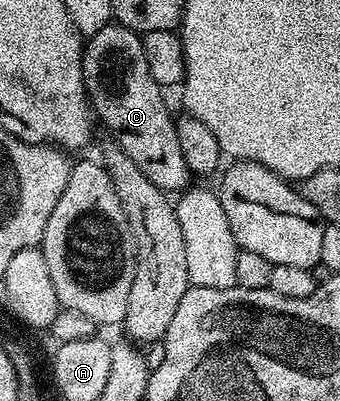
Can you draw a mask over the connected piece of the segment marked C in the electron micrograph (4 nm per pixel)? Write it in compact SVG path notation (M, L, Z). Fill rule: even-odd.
M120 24L101 28L84 43L81 67L92 113L105 121L106 128L113 133L112 141L135 160L139 172L151 184L166 192L184 191L190 185L191 173L179 148L174 115L169 115L165 103L166 91L155 84L155 76L147 68L141 35Z

